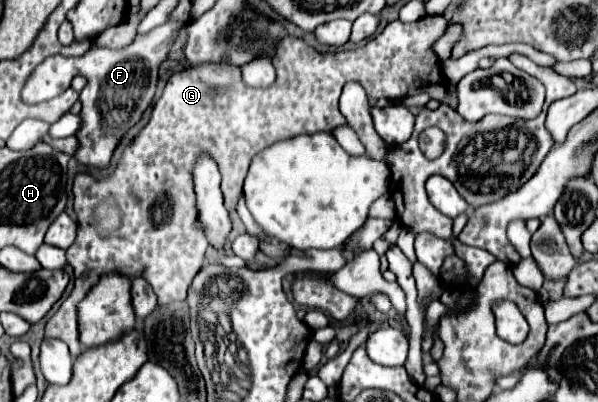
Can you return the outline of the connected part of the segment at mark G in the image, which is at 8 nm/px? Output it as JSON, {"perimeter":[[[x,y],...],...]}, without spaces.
{"perimeter":[[[424,16],[416,22],[402,24],[400,20],[388,24],[382,34],[368,40],[360,48],[336,50],[320,54],[310,48],[302,38],[286,36],[278,42],[274,50],[274,66],[276,80],[272,88],[250,88],[242,80],[242,70],[234,64],[222,60],[220,64],[198,64],[198,68],[184,68],[170,76],[166,82],[164,94],[156,102],[152,110],[152,118],[148,126],[136,136],[134,144],[124,152],[118,168],[104,180],[96,180],[88,174],[78,174],[74,180],[74,212],[78,216],[78,236],[74,244],[66,250],[68,264],[74,268],[74,292],[66,302],[58,308],[58,312],[46,324],[48,338],[60,338],[68,344],[70,354],[76,358],[82,352],[78,340],[78,318],[76,304],[88,294],[88,290],[98,282],[98,278],[110,270],[118,270],[130,278],[142,276],[156,292],[158,304],[170,304],[176,300],[184,300],[192,278],[198,274],[204,262],[206,238],[196,228],[196,192],[194,192],[194,176],[192,168],[198,156],[210,156],[222,174],[222,194],[224,206],[228,210],[236,210],[238,198],[242,196],[242,184],[248,172],[250,160],[266,146],[298,136],[298,134],[316,134],[328,132],[332,134],[336,128],[344,126],[344,116],[338,110],[338,98],[348,82],[358,82],[370,100],[388,98],[400,100],[410,94],[426,92],[428,96],[438,100],[440,104],[448,104],[456,110],[458,96],[450,92],[442,80],[440,60],[434,54],[432,46],[446,32],[444,16]]]}

